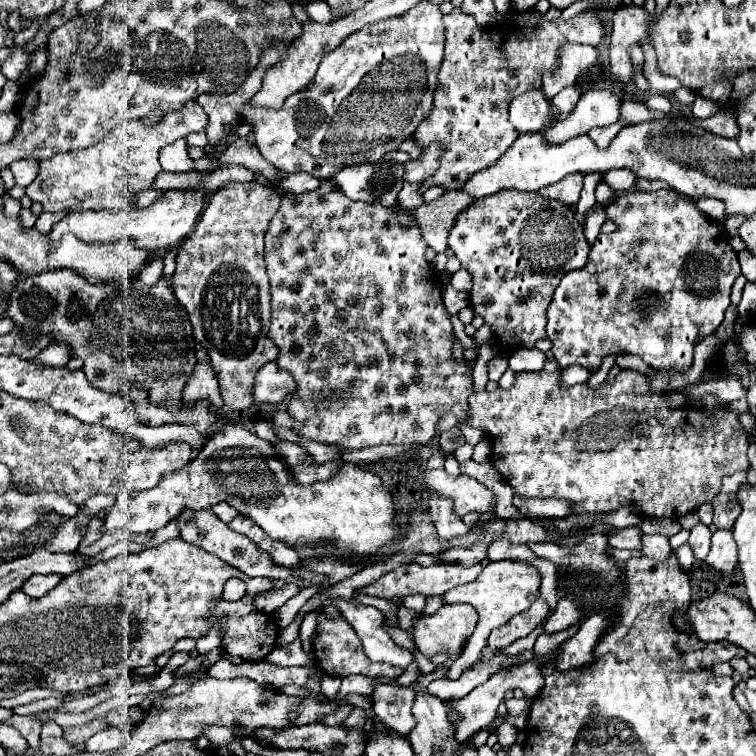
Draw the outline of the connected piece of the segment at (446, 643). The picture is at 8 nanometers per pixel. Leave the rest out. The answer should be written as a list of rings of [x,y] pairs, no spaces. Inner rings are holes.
[[[446,604],[436,614],[418,618],[414,642],[426,658],[432,658],[440,650],[454,654],[472,636],[474,626],[476,610],[470,604]]]

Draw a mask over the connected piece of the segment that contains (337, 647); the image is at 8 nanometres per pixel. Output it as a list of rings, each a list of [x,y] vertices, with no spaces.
[[[318,616],[316,632],[312,638],[312,648],[314,648],[314,658],[316,658],[316,668],[322,674],[328,676],[348,676],[351,674],[362,674],[370,678],[385,676],[397,679],[402,674],[402,669],[387,663],[372,664],[363,653],[362,643],[358,638],[354,628],[342,618],[342,616]]]

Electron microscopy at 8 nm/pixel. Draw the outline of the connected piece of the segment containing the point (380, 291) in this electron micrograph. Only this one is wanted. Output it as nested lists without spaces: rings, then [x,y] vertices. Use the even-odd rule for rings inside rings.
[[[332,178],[322,180],[320,188],[304,194],[286,194],[282,196],[282,204],[272,218],[270,230],[266,234],[266,270],[270,276],[270,296],[272,296],[272,324],[270,324],[270,340],[280,348],[278,366],[290,372],[298,384],[298,390],[292,394],[286,404],[288,414],[294,418],[294,432],[324,444],[338,446],[378,446],[378,444],[426,444],[436,434],[436,424],[440,422],[444,412],[454,412],[458,422],[464,424],[470,420],[468,416],[468,398],[472,392],[472,368],[468,360],[458,362],[452,354],[454,332],[450,314],[442,302],[442,278],[424,258],[428,244],[420,236],[420,228],[416,220],[400,208],[384,208],[380,204],[354,202],[348,200],[342,192],[338,192]]]

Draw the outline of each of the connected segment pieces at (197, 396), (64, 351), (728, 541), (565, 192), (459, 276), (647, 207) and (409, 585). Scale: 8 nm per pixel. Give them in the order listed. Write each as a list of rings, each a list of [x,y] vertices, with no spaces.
[[[196,362],[196,368],[192,370],[188,382],[184,384],[182,400],[186,404],[194,404],[196,400],[208,400],[216,412],[222,410],[224,402],[218,390],[216,372],[212,370],[210,362]]]
[[[52,344],[36,358],[48,366],[66,366],[68,360],[72,358],[72,352],[68,352],[68,346],[64,346],[64,344]]]
[[[716,530],[712,536],[712,548],[710,554],[704,560],[712,570],[722,572],[726,576],[732,576],[738,564],[738,552],[736,542],[732,540],[732,532],[728,530]]]
[[[566,176],[564,180],[546,186],[540,190],[540,196],[544,196],[546,200],[560,200],[562,204],[574,206],[580,200],[580,192],[582,192],[582,178],[584,176]]]
[[[460,268],[454,276],[452,276],[452,280],[450,280],[450,284],[456,288],[456,290],[470,290],[472,288],[472,278],[470,278],[472,274],[468,272],[468,270],[464,270],[464,268]]]
[[[658,190],[658,192],[626,192],[620,198],[616,198],[614,202],[610,202],[606,206],[606,214],[612,222],[618,224],[618,232],[614,234],[600,234],[598,240],[594,242],[592,250],[590,250],[590,258],[588,264],[580,270],[572,270],[568,272],[560,286],[554,292],[552,304],[548,308],[548,338],[552,340],[552,352],[556,362],[566,368],[572,364],[590,368],[592,372],[598,370],[602,358],[610,356],[610,354],[636,354],[640,356],[648,366],[652,368],[660,368],[660,370],[676,370],[676,372],[686,372],[692,366],[694,360],[694,346],[704,340],[710,334],[716,334],[716,328],[722,324],[724,320],[724,312],[730,306],[730,290],[734,280],[740,276],[740,264],[736,258],[736,252],[730,248],[728,240],[726,240],[726,230],[716,224],[714,220],[710,220],[706,214],[702,214],[694,202],[690,198],[684,198],[682,194],[676,194],[674,190]]]
[[[408,563],[392,570],[392,572],[388,572],[388,574],[384,574],[378,582],[374,582],[374,584],[358,590],[358,592],[370,594],[370,596],[380,596],[380,598],[396,598],[396,596],[408,596],[408,594],[426,594],[426,596],[444,594],[454,586],[468,584],[468,582],[476,580],[480,570],[482,570],[480,564],[476,564],[472,568],[462,568],[462,566],[452,566],[452,564],[448,564],[448,566],[446,564],[418,566],[416,563]]]

